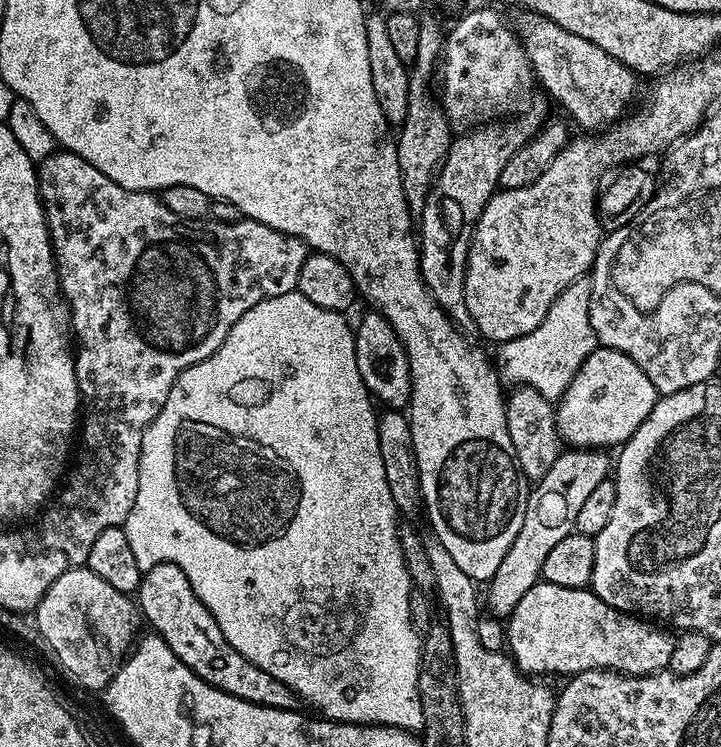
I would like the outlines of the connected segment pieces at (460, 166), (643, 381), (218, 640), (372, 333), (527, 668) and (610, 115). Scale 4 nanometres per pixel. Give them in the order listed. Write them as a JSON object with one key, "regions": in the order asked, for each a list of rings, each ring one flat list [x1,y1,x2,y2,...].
{"regions":[[[536,116,514,119,509,119,509,124,488,122,457,135,448,146,444,162,428,190,424,208,418,214,420,277,434,302,442,306,442,310,461,330,473,327,470,310,466,306,466,266,472,245,472,230,486,202,497,191,502,166,506,166,516,151,536,135,542,124]],[[597,346,582,362,578,374,561,394,556,410,556,428,561,441,572,448,612,450,623,446,646,422,654,410,658,393,654,382,646,378,642,366,610,346]],[[162,562,141,575,138,612,143,619,144,616,148,619,148,624,152,627,149,629,162,637,166,646,174,650,176,657,211,688,234,694,234,698,242,698,258,706,270,706,278,710,293,710,297,707,298,697,290,690,290,686,286,686,286,682,278,682,278,678,266,674,266,670,258,670,254,662,242,658,242,654,238,654,238,650,234,650,234,646,226,642,218,622,214,622,210,610,206,610,198,594,194,594,190,578,186,578,186,574,178,566]],[[365,311,360,325,355,325,356,345,354,354,358,362,358,374,362,374,362,382,366,390,377,401,384,403,388,410,407,409,412,398,412,375,408,365,408,355,390,322,382,318,380,312]],[[537,582,533,588,526,590,526,594,522,594,522,602,514,606,512,615,507,617,506,627,506,648,515,667,532,678,544,678,547,672,571,678,580,672,589,672,595,668,623,672,626,676,652,676,655,672,667,669,670,654,674,654,676,645,673,633,665,630,659,623,631,612,619,612,616,608,611,608,587,587,567,588,543,582]],[[529,10,519,14,520,25,517,23,514,31,532,64,535,79,572,115,573,125,576,123,585,133,596,134,611,128,631,109,628,107,636,96,637,73,618,62,618,58,610,58,602,46,594,46,594,42,570,34,570,30,562,30,550,18]]]}

